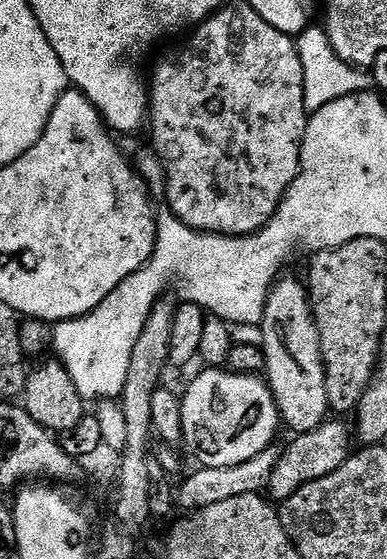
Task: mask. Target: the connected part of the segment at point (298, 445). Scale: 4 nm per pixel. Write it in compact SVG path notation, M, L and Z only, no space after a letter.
M327 419L320 427L316 427L307 433L299 433L293 438L294 442L285 450L281 450L276 467L272 471L270 480L266 482L265 492L269 500L274 503L286 501L295 493L300 491L308 483L320 479L324 475L332 475L336 467L340 467L346 462L346 458L352 452L352 429L345 420Z

